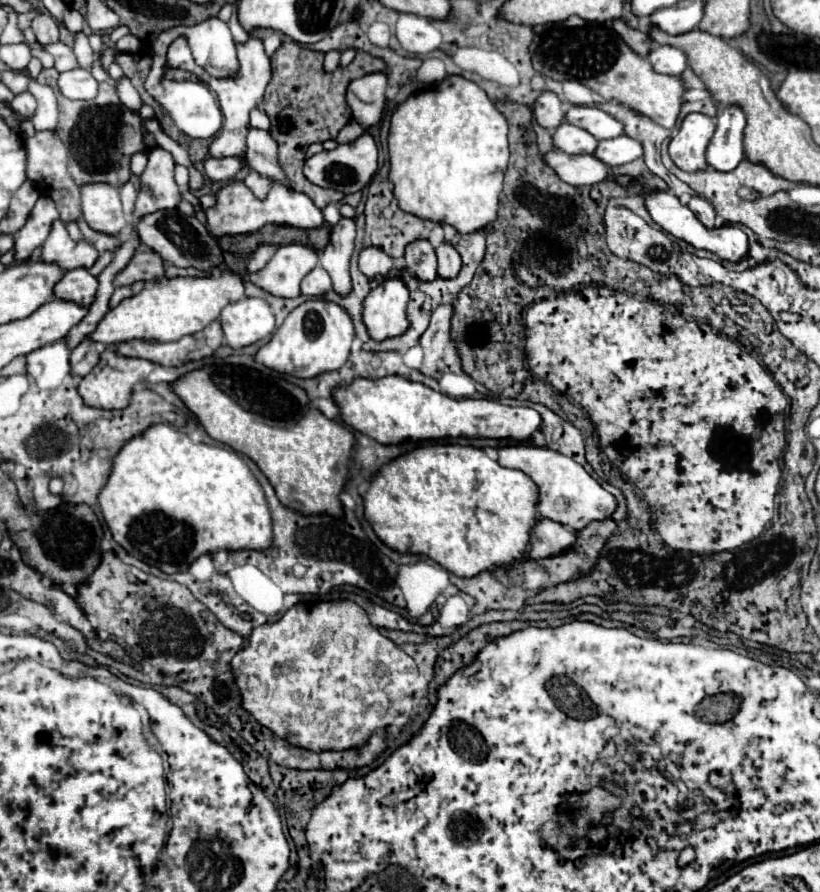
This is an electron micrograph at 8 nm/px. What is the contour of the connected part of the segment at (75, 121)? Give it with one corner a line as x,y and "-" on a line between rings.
43,68
37,76
39,84
47,84
53,88
59,102
59,136
69,154
69,174
77,184
87,182
107,182
115,188
123,186
129,176
131,156
137,152
147,152
149,146
143,138
143,118
141,114
129,110
119,102
111,84
101,82
99,94
93,100
69,100
61,96
57,88
57,70

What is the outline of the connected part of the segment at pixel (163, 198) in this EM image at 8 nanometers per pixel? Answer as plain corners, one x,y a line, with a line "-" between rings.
153,148
147,156
149,162
139,178
141,190
133,210
133,224
137,224
137,216
145,216
145,212
169,210
181,202
179,188
173,180
173,156
163,148

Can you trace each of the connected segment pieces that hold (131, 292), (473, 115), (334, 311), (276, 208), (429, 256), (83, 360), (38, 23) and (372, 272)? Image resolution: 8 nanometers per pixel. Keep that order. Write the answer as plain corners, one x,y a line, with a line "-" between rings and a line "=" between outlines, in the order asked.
135,282
135,284
129,284
129,286
119,286
115,288
113,296
111,296
111,306
117,306
121,300
129,298
129,296
135,296
139,290
143,290
145,282
=
451,74
447,76
443,82
425,88
417,94
411,94
405,102
397,104
393,118
391,118
391,128
389,128
389,162
391,162
391,172
389,178
395,186
395,196
397,202
401,204
401,210
405,212
413,212
415,216
421,216
425,220
433,220
433,222
445,222
455,226
459,232
475,232
479,228
485,228
487,224
491,224
497,218
497,206
499,206
499,192
503,188
503,174
509,162
509,144
507,144
507,132
509,132
509,124
507,118
495,108
495,102
485,94
485,90
481,86
477,86
475,82
=
317,296
305,300
285,318
273,338
255,354
255,360
277,372
293,374
297,378
313,378
321,372
341,368
349,358
353,338
355,328
349,312
339,304
=
233,180
219,188
219,192
215,194
215,200
217,200
215,206
205,210
205,220
207,220
209,232
217,238
221,238
223,234
251,234
251,232
257,232
259,228
263,228
265,224
317,228
325,222
321,210
313,204
313,200
307,194
297,192
281,182
273,182
267,198
261,200
245,186
245,182
=
415,240
405,248
405,264
419,280
433,280
437,276
437,256
429,240
=
85,338
73,352
71,352
71,372
73,376
87,376
97,364
101,352
105,350
105,344
95,342
91,338
=
41,14
33,20
31,24
35,36
37,36
37,42
39,44
53,44
59,40
59,24
57,20
53,20
51,14
=
369,246
369,248
363,248
361,254
359,254
359,270
375,280
375,278
385,278
389,274
389,270
393,268
393,258
377,248
377,246

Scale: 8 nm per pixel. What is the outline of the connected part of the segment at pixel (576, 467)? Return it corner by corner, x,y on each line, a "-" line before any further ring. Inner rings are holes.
527,442
501,446
497,448
497,462
507,468
517,468
525,472
539,488
539,502
537,510
543,518
551,518
559,524
569,526
571,530
581,530
585,524
593,520
609,518
615,510
615,498
603,490
597,480
593,480
581,464
571,460
569,456
563,456
551,448
539,448

